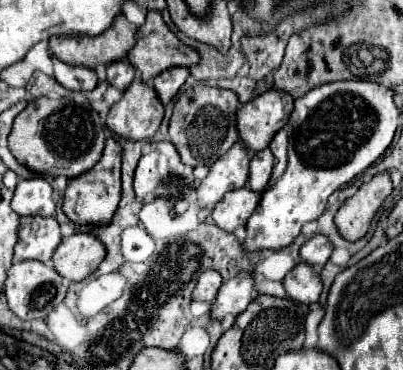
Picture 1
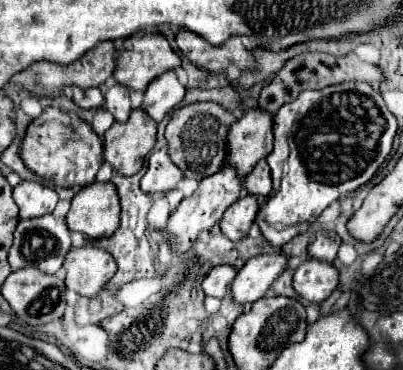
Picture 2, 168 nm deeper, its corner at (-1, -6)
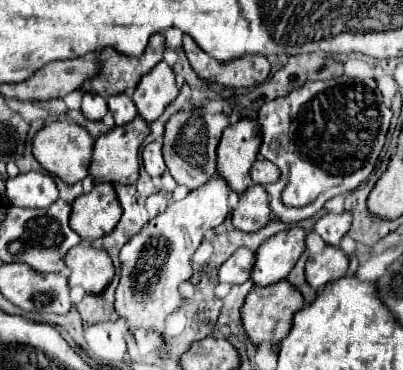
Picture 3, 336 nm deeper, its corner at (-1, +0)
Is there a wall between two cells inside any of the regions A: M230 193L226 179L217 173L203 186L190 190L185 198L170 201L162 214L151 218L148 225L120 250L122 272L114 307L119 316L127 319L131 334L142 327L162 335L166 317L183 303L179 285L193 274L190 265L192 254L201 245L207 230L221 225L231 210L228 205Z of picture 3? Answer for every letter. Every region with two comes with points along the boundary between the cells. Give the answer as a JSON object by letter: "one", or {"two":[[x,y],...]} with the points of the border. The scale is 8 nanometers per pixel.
{"A":"one"}

